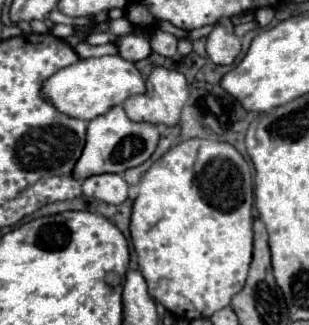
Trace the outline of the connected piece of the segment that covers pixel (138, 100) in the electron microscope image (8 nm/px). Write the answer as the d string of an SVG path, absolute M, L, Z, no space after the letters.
M154 66L150 76L146 78L146 94L130 96L122 106L130 120L134 122L152 122L152 124L166 124L176 126L180 120L180 110L188 100L188 84L182 72L170 70L164 66Z

